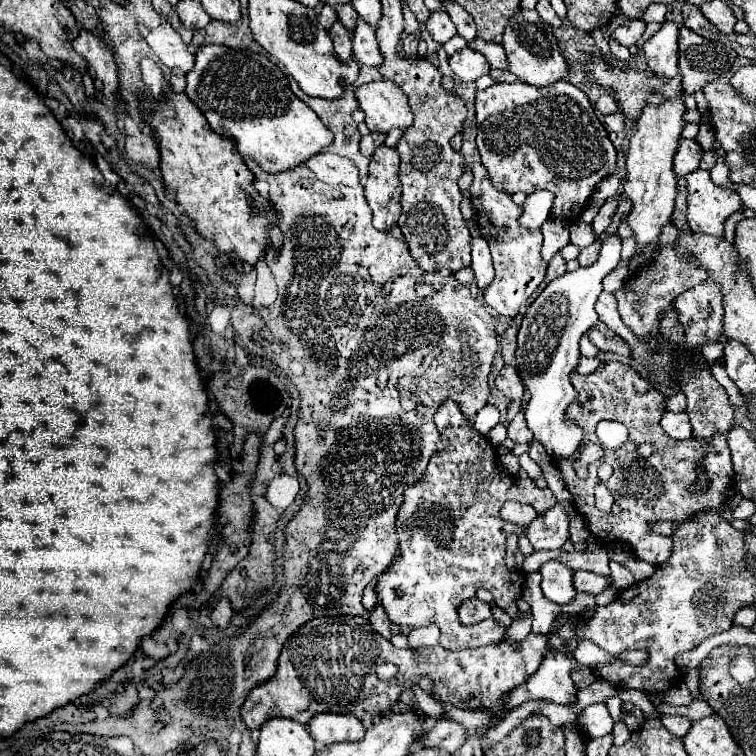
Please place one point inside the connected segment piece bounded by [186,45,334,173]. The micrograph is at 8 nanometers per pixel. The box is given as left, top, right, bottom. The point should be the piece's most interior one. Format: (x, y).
(244, 96)

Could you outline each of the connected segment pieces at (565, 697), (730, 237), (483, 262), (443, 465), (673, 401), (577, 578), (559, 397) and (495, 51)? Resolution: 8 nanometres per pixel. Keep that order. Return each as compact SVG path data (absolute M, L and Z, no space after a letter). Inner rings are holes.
M574 639L568 641L566 651L550 651L538 671L518 689L512 689L502 701L506 701L508 709L514 709L530 699L546 699L552 703L568 705L576 693L574 683L570 679L570 671L580 667L578 661L572 659Z
M740 209L737 212L733 213L724 224L724 238L729 243L734 244L735 229L737 223L744 219L743 210Z
M472 237L472 271L476 275L476 285L482 291L484 285L490 285L488 281L494 279L494 269L490 261L490 249L482 237Z
M444 401L434 419L442 435L444 449L432 455L424 481L406 489L402 509L398 511L398 539L402 557L398 559L396 565L392 565L386 573L378 577L378 599L392 623L412 625L412 627L424 627L434 623L440 627L440 645L448 651L460 651L476 647L476 639L472 639L472 627L460 625L458 605L462 605L464 599L474 597L478 587L492 589L494 601L498 601L498 607L502 607L512 619L522 617L522 611L518 611L516 601L522 597L526 576L522 572L510 571L504 563L504 555L506 555L506 539L512 533L514 535L524 533L526 527L502 521L500 517L502 503L508 499L516 499L520 503L532 505L540 515L556 505L556 497L548 487L538 489L532 481L522 481L520 477L516 481L516 477L500 471L494 447L470 427L470 423L466 421L466 417L462 417L462 411L458 409L458 405L454 405L454 401ZM396 589L402 589L402 595L396 595Z
M678 391L670 399L666 399L666 409L670 409L670 411L682 411L682 407L686 407L686 397L684 397L682 391Z
M574 571L574 589L578 593L598 595L600 591L606 589L606 585L610 585L606 577L598 577L596 573L586 573L586 571Z
M610 237L602 243L600 257L592 267L580 267L548 283L548 287L528 307L518 333L516 365L530 393L530 401L526 405L526 421L534 433L534 439L548 449L552 465L556 465L560 459L572 457L584 439L584 431L572 421L566 421L566 405L570 405L570 399L574 401L574 387L570 387L568 375L576 369L580 357L580 337L598 323L594 303L602 293L602 279L618 263L620 239Z
M474 39L468 43L470 49L482 53L486 57L486 61L496 67L496 69L506 69L506 55L502 53L502 45L498 43L492 43L492 41L482 41L482 39Z

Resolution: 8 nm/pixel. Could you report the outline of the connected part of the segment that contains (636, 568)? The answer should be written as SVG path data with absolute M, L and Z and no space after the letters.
M632 559L632 561L624 561L622 563L632 575L636 581L642 581L642 579L648 579L652 573L654 573L654 567L650 567L648 563L644 561L638 561L638 559Z

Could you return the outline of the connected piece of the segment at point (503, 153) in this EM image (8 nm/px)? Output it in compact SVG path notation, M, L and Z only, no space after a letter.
M564 79L550 87L532 87L516 81L494 83L484 91L476 91L476 121L476 145L492 185L510 195L516 191L524 191L526 195L538 189L552 191L556 195L552 217L562 217L568 221L578 219L582 213L580 203L588 203L588 197L598 181L608 177L616 167L616 149L608 139L606 127L598 121L586 93Z

